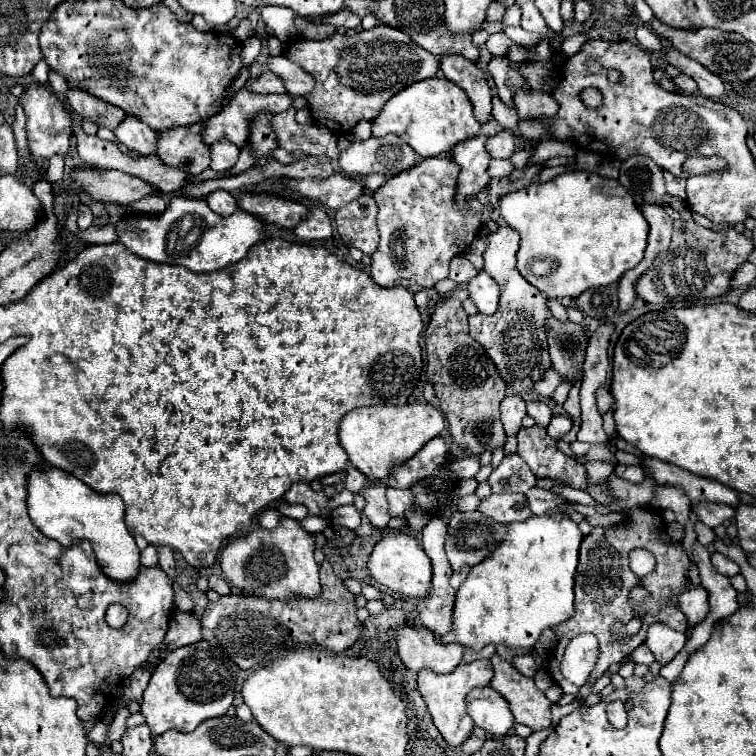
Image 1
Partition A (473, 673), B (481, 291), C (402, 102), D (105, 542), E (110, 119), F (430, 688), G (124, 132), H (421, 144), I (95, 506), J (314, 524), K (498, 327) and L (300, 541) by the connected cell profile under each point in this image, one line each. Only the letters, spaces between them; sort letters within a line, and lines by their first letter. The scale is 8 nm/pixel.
A F
B
C H
D I
E
G
J
K
L

